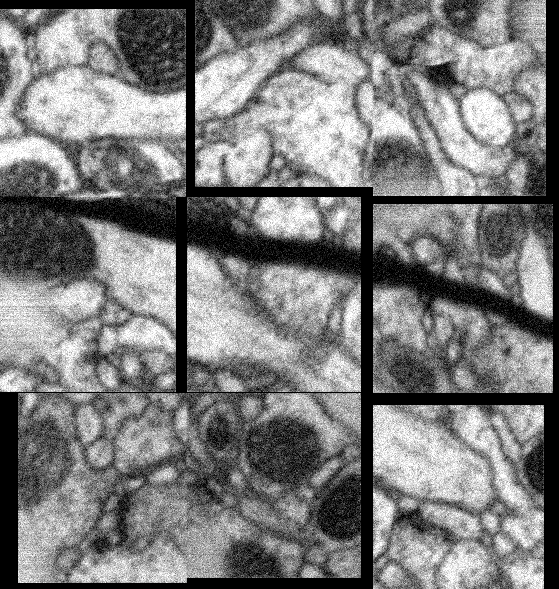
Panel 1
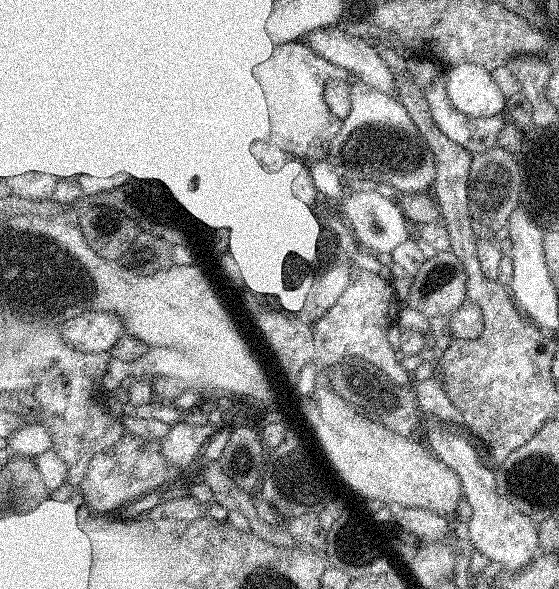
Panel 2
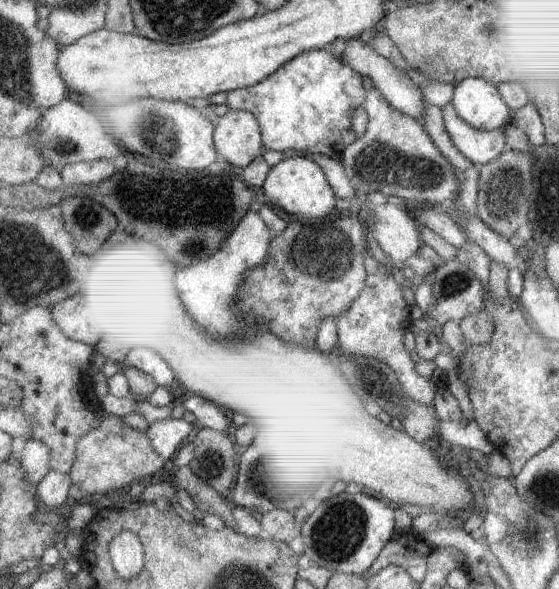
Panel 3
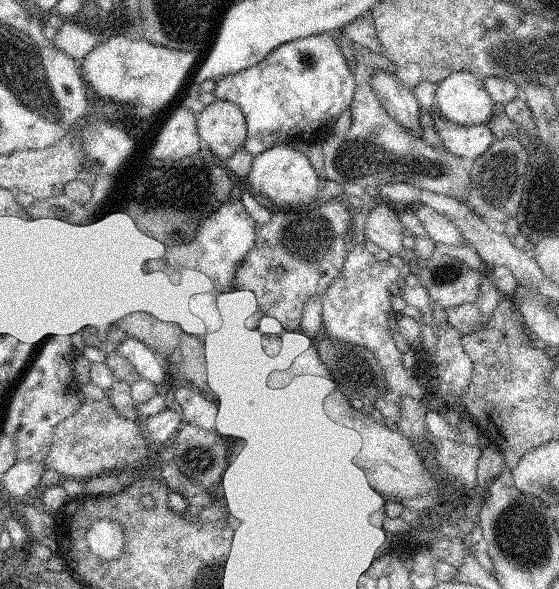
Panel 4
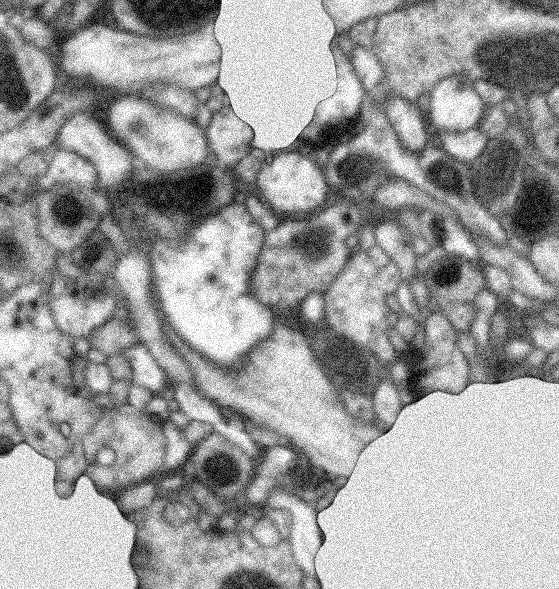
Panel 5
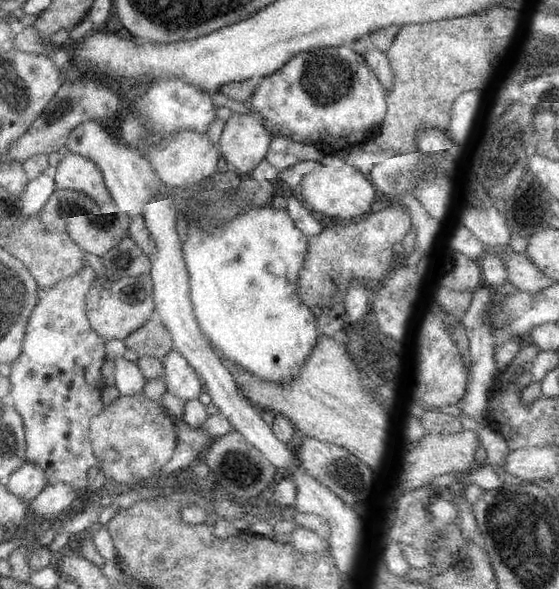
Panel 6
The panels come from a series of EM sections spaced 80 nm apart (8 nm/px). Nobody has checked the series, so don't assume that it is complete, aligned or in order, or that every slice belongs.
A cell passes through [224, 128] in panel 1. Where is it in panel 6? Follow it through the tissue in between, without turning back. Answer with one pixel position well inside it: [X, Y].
[329, 97]

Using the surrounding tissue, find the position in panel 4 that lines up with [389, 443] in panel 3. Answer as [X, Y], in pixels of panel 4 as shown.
[378, 437]

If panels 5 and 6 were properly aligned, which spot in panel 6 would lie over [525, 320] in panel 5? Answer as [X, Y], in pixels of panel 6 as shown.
[524, 313]

